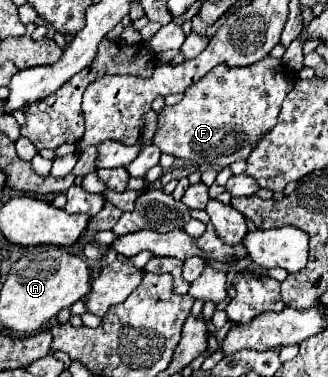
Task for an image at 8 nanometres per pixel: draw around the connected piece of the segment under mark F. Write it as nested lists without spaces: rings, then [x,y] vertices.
[[[265,56],[261,62],[243,68],[215,66],[209,74],[205,74],[205,78],[201,78],[199,82],[189,86],[189,90],[185,90],[185,96],[179,104],[163,106],[159,114],[159,128],[153,136],[153,144],[165,154],[197,162],[199,166],[225,168],[237,160],[245,160],[253,150],[257,138],[277,124],[283,98],[291,88],[293,80],[287,80],[281,60],[273,56]]]

